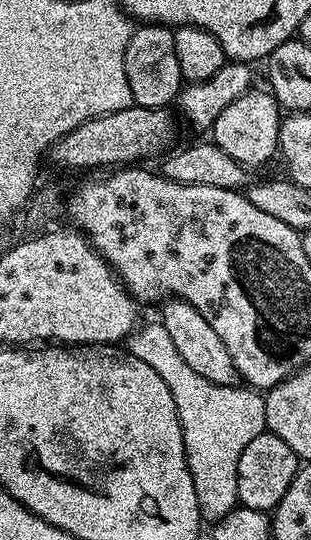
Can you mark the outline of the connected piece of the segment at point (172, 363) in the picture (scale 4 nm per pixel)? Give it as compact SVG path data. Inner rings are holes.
M154 320L145 326L139 325L129 338L125 339L125 349L132 356L144 361L153 371L160 374L160 378L168 386L168 392L172 392L172 400L176 400L176 412L182 425L184 436L184 448L188 468L192 472L192 484L196 484L196 500L202 513L202 521L206 524L218 522L228 512L232 512L239 505L238 500L238 465L240 455L244 448L256 440L266 430L266 399L257 389L247 388L245 385L225 386L224 384L212 384L212 380L206 380L195 372L193 368L180 356L176 343L172 336L168 336L168 328L164 328L161 321Z

